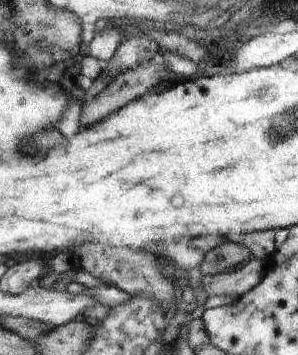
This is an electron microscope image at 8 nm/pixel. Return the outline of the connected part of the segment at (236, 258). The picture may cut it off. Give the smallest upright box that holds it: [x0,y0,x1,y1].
[201,243,250,274]

